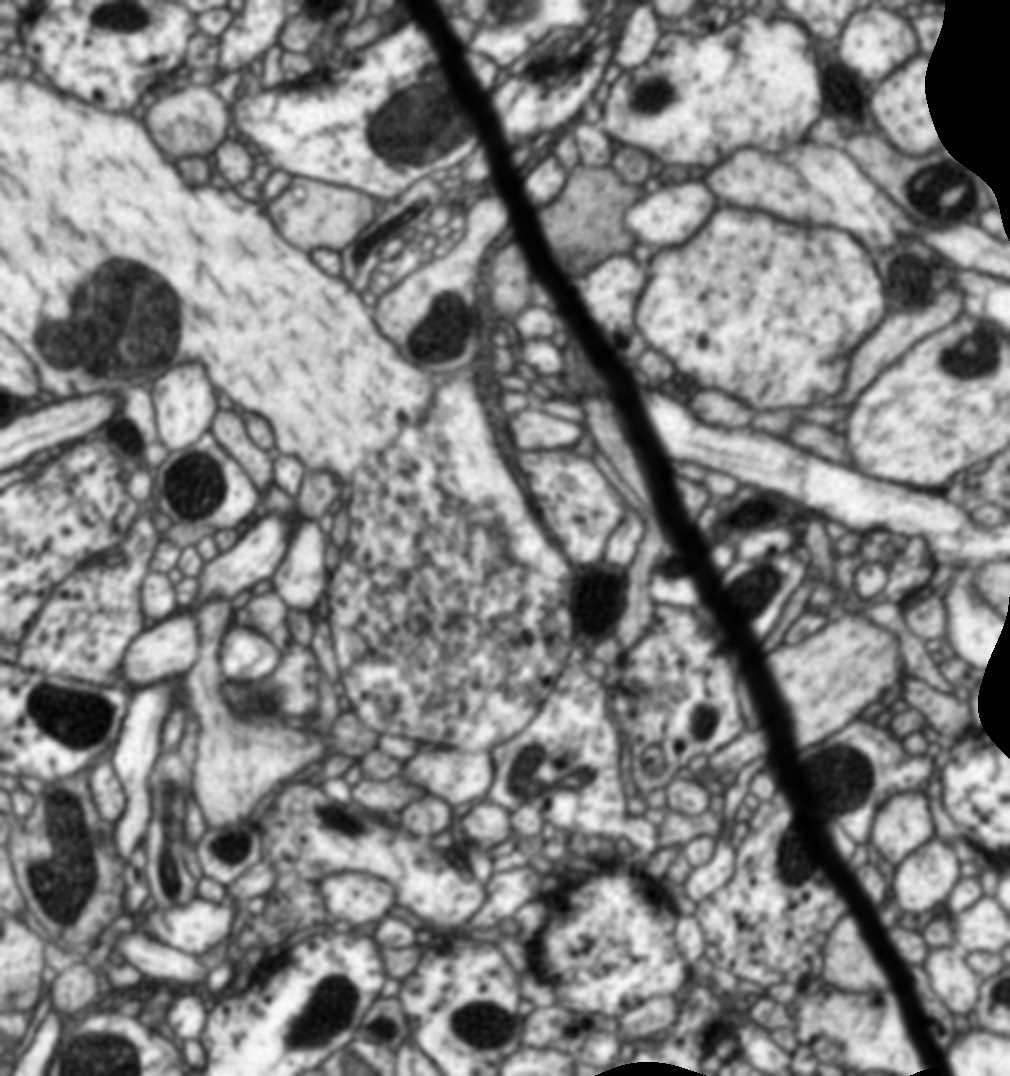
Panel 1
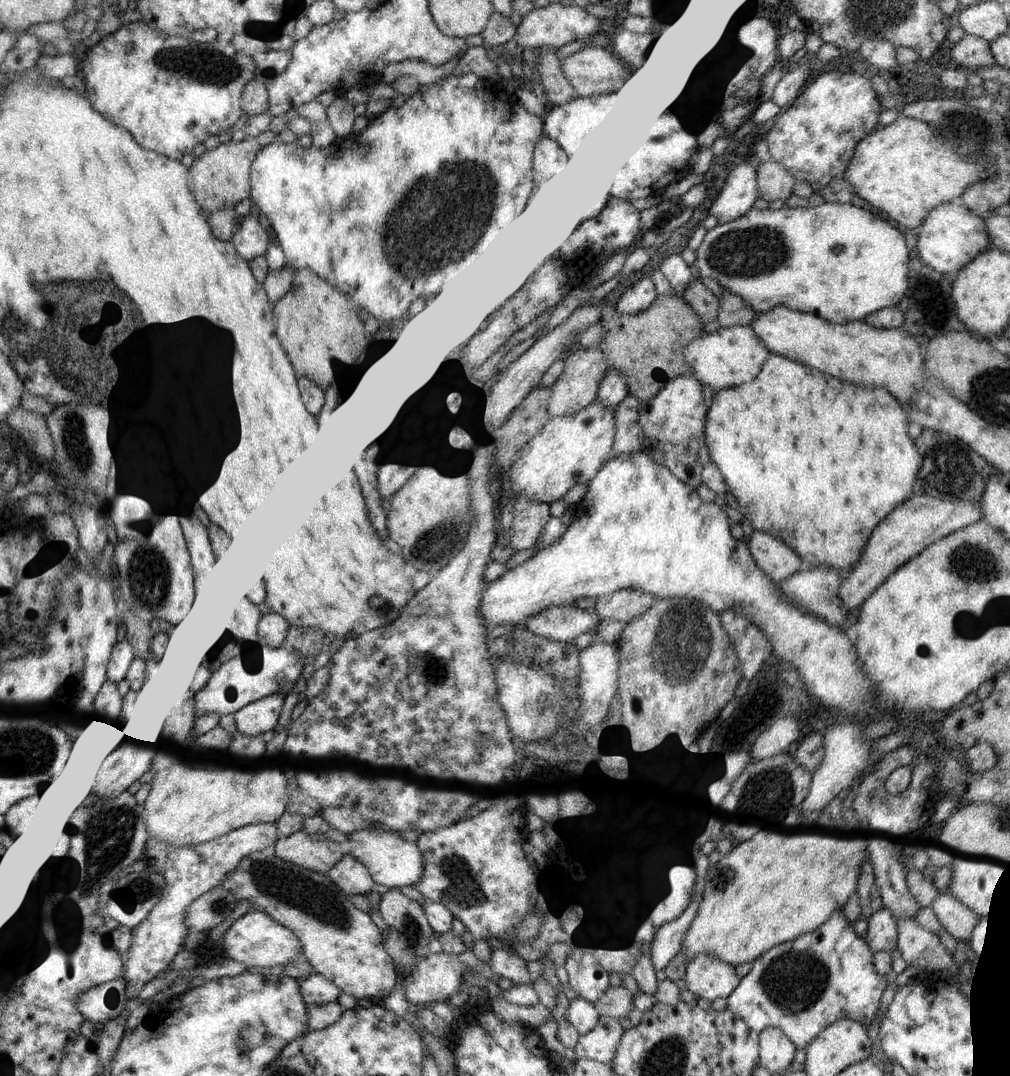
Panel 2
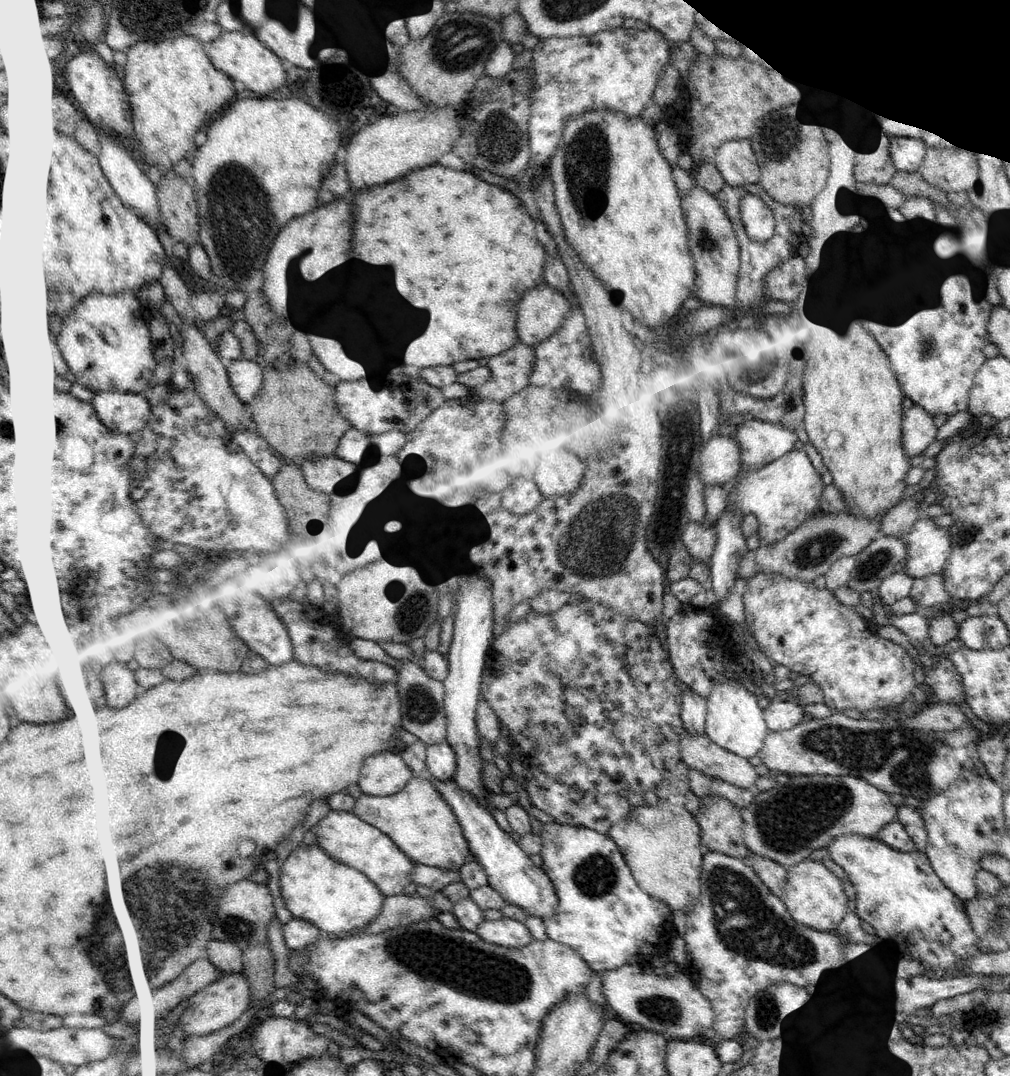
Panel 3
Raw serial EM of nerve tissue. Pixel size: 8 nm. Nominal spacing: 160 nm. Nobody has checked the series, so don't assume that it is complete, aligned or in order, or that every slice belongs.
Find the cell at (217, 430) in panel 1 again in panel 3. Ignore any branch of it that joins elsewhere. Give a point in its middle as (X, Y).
(419, 817)

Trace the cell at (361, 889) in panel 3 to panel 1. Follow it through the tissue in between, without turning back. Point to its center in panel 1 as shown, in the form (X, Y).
(186, 407)

